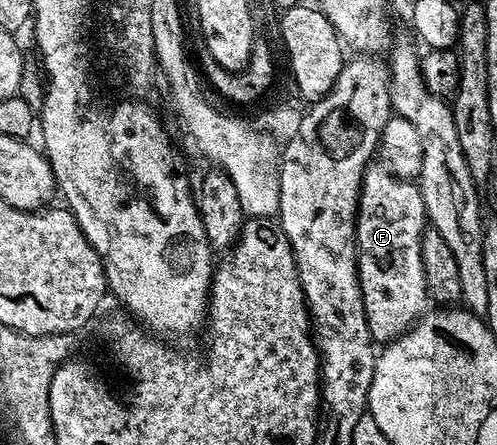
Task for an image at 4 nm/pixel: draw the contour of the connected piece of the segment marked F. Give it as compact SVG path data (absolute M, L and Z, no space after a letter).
M370 164L366 166L365 173L361 176L361 195L357 200L357 275L359 276L359 284L363 292L363 308L367 312L367 324L369 325L369 331L374 343L384 344L386 342L393 342L401 334L407 333L413 326L413 323L422 314L426 313L427 307L430 305L429 285L423 272L423 256L421 255L421 237L425 229L427 229L427 219L420 185L416 181L407 178L397 178L390 172L388 166L384 164Z

